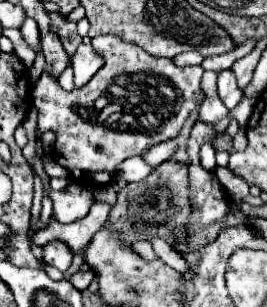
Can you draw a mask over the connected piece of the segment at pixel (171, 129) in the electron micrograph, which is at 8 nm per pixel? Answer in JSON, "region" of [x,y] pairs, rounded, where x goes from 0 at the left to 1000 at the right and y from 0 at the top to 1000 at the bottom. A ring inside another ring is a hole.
{"region":[[[434,114],[352,121],[345,147],[390,179],[397,205],[315,283],[247,303],[165,231],[120,290],[120,329],[142,355],[150,433],[210,433],[210,531],[255,550],[262,577],[292,596],[404,603],[442,564],[442,531],[652,453],[772,309],[749,290],[749,212],[659,218],[644,192],[562,179]],[[300,355],[315,355],[322,388],[300,381]]]}

